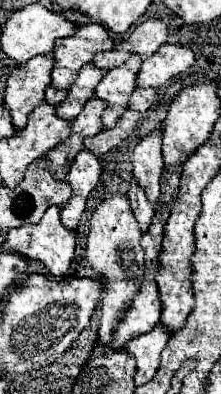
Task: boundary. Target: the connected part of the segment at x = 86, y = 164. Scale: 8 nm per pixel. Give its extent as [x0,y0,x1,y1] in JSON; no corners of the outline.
[68,150,104,202]

